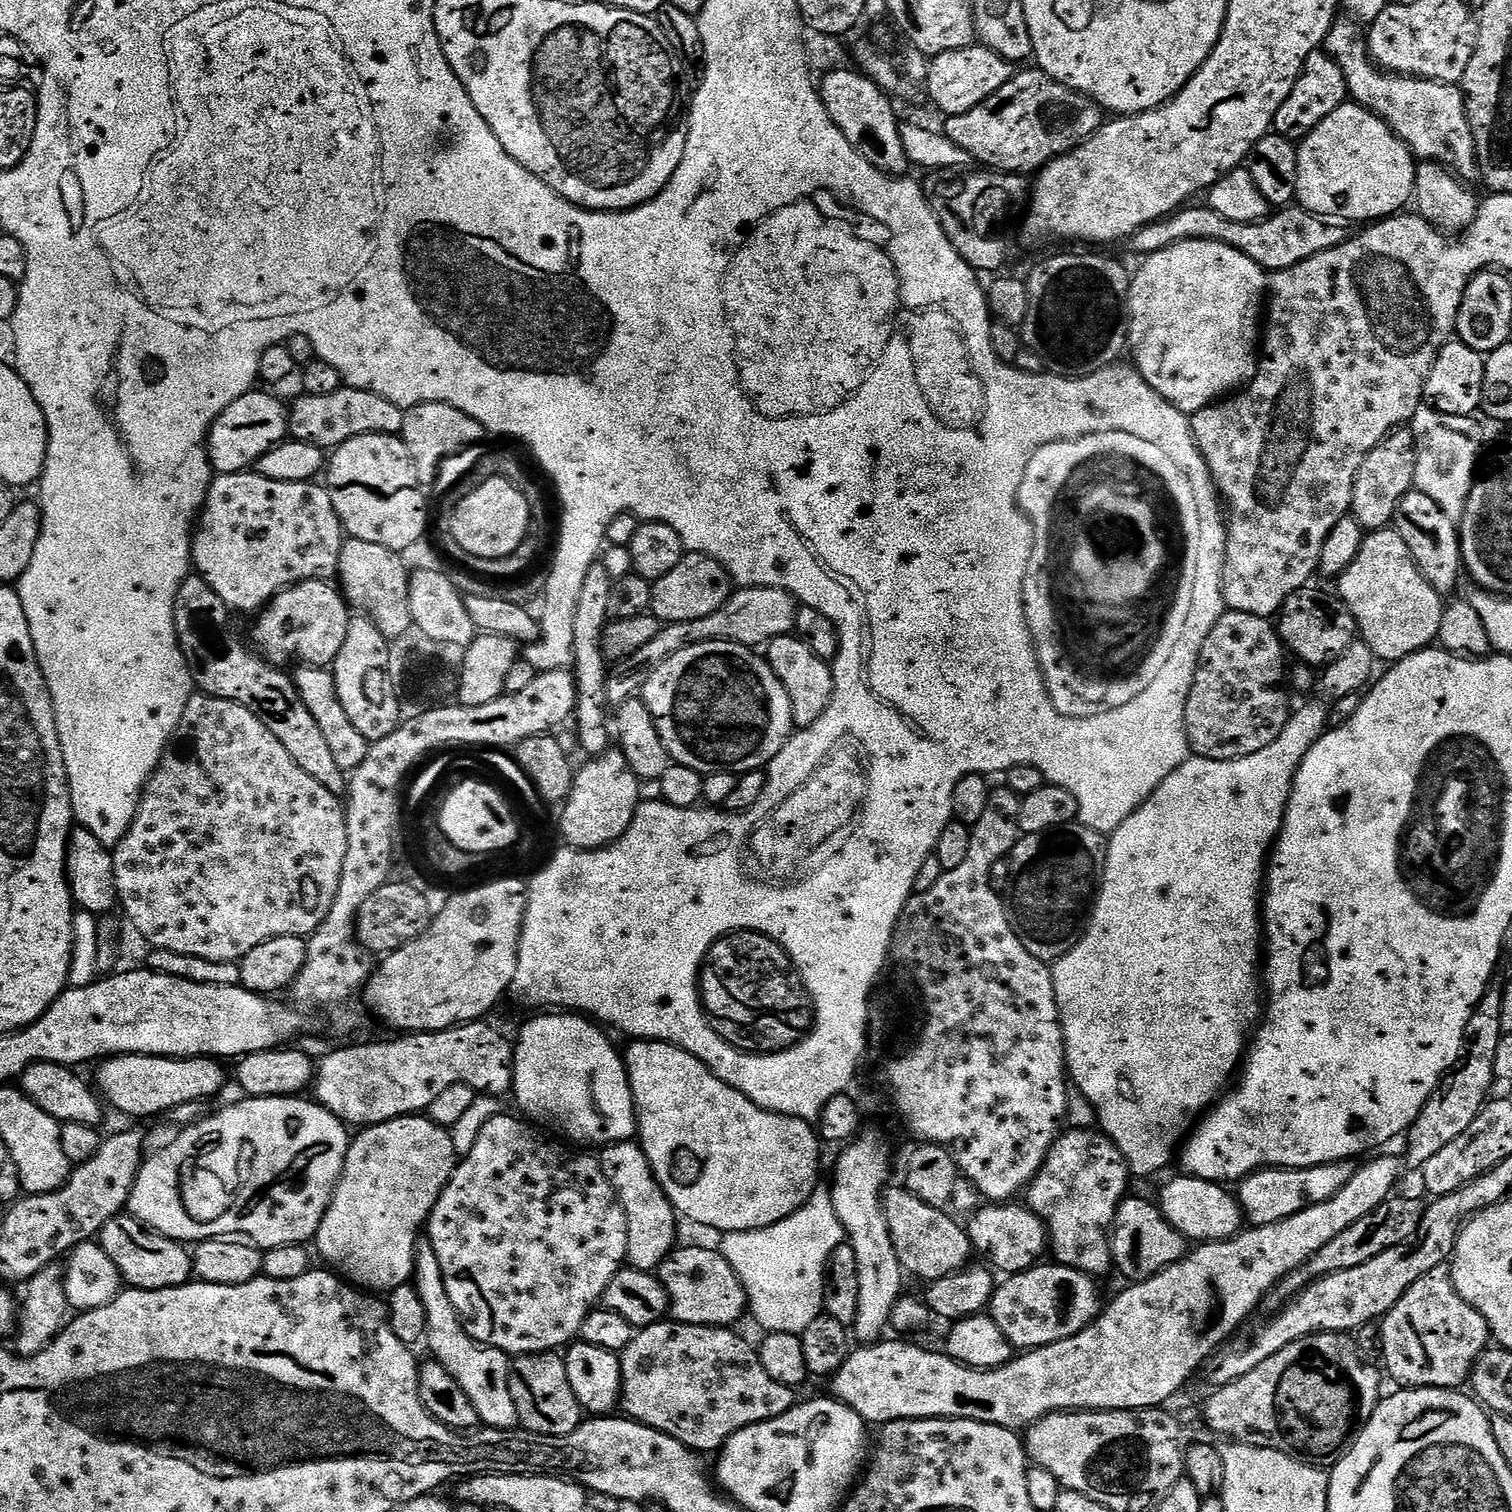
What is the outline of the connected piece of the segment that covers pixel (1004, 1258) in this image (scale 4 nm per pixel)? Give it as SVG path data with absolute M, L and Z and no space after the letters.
M988 1202L983 1206L966 1220L972 1251L977 1257L985 1256L997 1273L1004 1272L1000 1274L1027 1272L1041 1263L1040 1255L1045 1255L1048 1248L1048 1229L1027 1206L1020 1202Z

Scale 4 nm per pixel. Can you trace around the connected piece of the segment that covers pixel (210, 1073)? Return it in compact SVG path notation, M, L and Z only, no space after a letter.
M110 1056L99 1061L94 1084L109 1105L128 1116L171 1114L183 1104L208 1102L223 1090L224 1068L220 1064L211 1056Z

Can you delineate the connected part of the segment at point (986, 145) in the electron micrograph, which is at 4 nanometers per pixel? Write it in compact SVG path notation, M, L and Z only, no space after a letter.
M1031 66L1025 72L1017 71L986 102L974 106L974 110L966 110L966 114L949 116L943 122L942 131L954 146L962 146L966 154L970 154L977 165L1001 174L1032 174L1044 168L1054 158L1074 150L1085 144L1106 122L1106 113L1099 104L1095 104L1088 96L1075 92L1054 78Z

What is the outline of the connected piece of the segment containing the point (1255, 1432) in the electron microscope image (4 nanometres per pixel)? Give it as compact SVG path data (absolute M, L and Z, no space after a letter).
M1319 1332L1316 1336L1307 1336L1298 1342L1290 1342L1290 1346L1278 1350L1278 1354L1274 1354L1270 1358L1266 1358L1266 1362L1254 1366L1254 1370L1250 1370L1250 1374L1230 1382L1224 1388L1215 1389L1211 1393L1213 1396L1205 1404L1202 1404L1202 1420L1203 1423L1208 1423L1218 1435L1228 1436L1224 1438L1235 1438L1241 1444L1253 1444L1256 1448L1273 1448L1282 1454L1293 1456L1296 1460L1303 1460L1306 1464L1314 1464L1328 1470L1340 1461L1345 1449L1356 1441L1360 1431L1363 1430L1364 1425L1368 1423L1368 1419L1372 1416L1376 1405L1381 1401L1379 1396L1381 1373L1379 1371L1375 1372L1372 1367L1373 1365L1363 1360L1357 1352L1356 1341L1351 1335L1343 1332Z

